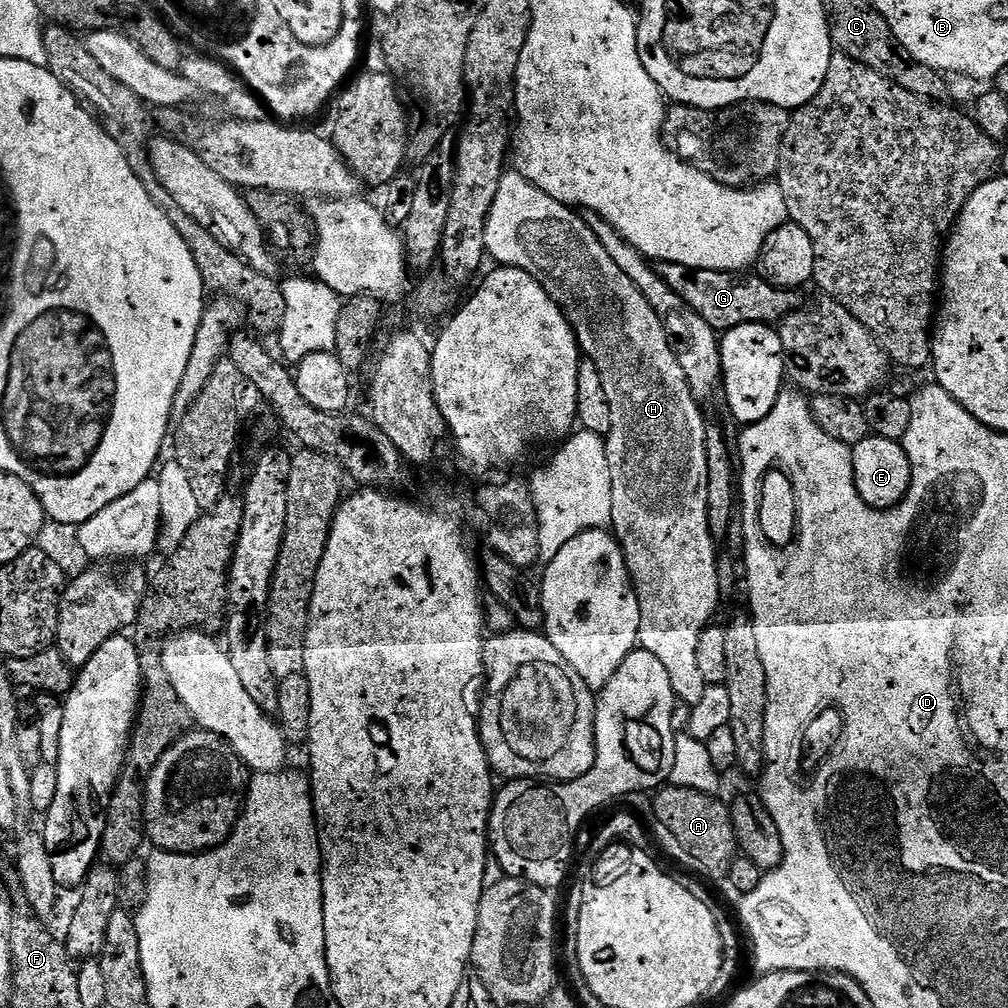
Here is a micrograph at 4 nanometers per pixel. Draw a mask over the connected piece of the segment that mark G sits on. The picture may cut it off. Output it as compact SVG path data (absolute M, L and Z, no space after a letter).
M659 262L656 272L698 314L698 318L706 321L717 333L729 332L732 328L745 326L776 326L785 316L801 307L801 293L786 288L775 288L758 274L744 272L719 272L718 270L698 270L690 266L682 266L678 262Z

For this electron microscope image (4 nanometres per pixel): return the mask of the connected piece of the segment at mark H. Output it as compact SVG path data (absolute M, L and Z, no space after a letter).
M505 171L504 177L500 180L498 192L494 194L494 204L490 206L486 218L484 250L491 259L492 256L496 259L497 265L526 270L526 274L530 274L544 287L546 294L550 294L552 301L564 311L565 318L575 330L576 342L580 346L581 353L594 362L594 366L602 376L602 390L606 390L606 402L610 402L610 434L604 441L606 458L610 462L610 490L612 491L610 528L616 541L620 543L620 549L640 603L642 622L640 623L639 647L654 654L654 658L658 658L658 662L666 666L666 674L670 674L670 686L674 690L677 701L684 703L685 700L686 705L693 706L701 701L706 687L702 673L698 671L698 638L702 630L713 623L712 615L715 614L716 607L721 607L722 601L719 598L718 570L716 569L718 544L710 534L710 522L706 510L706 419L704 420L703 414L700 413L701 405L694 398L686 382L686 374L682 374L682 366L678 366L678 358L670 333L664 321L660 319L660 315L654 310L654 306L650 306L650 302L642 298L642 290L638 290L638 286L634 286L634 282L630 282L630 278L622 274L622 266L618 266L618 262L614 262L614 258L606 254L606 246L598 242L594 230L590 230L587 219L579 211L550 198L550 194L538 190L538 186L534 186L518 171Z

